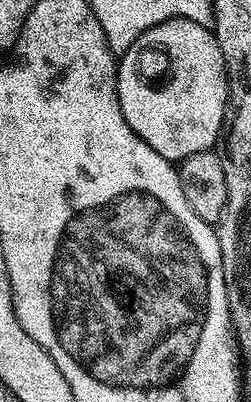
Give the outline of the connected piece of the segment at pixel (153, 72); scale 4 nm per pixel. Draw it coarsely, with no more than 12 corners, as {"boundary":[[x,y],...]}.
{"boundary":[[169,18],[120,55],[123,120],[168,162],[214,149],[229,77]]}

